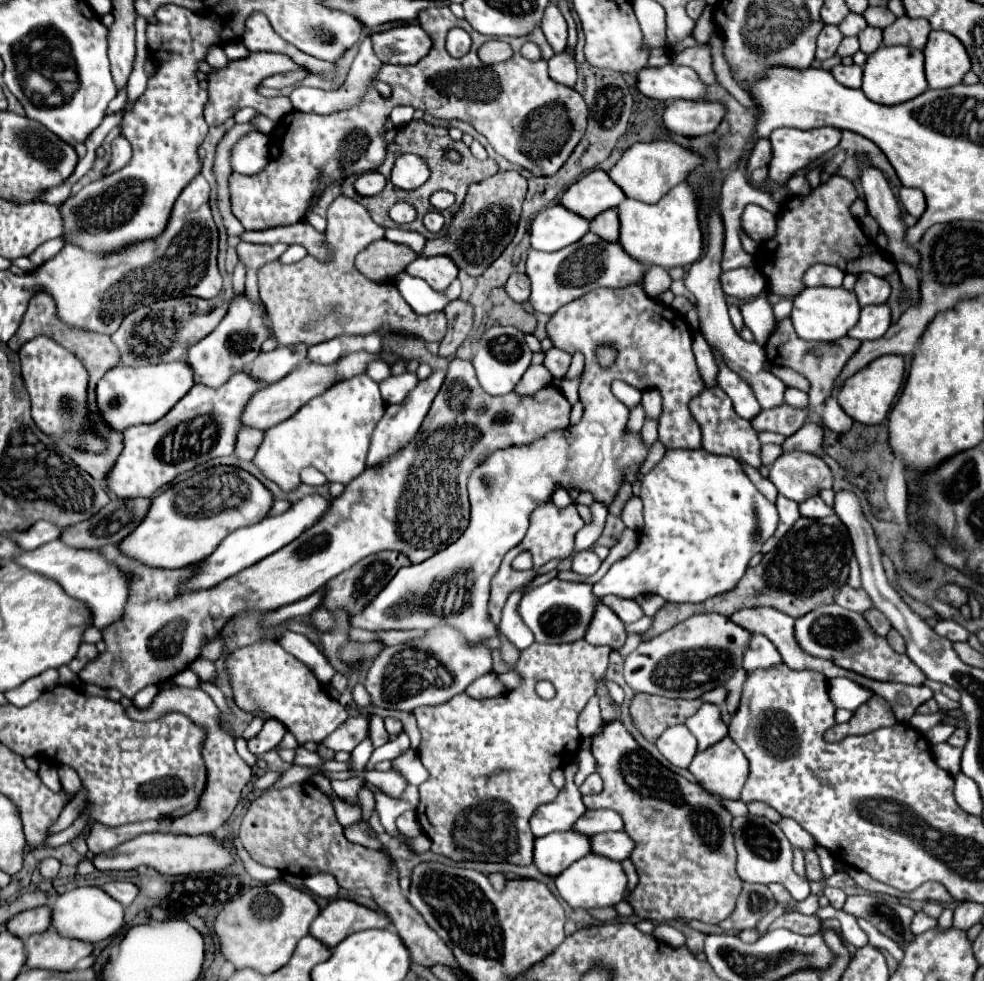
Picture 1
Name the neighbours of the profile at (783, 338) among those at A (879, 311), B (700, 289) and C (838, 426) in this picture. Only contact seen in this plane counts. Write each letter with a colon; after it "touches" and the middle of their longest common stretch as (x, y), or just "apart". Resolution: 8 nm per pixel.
A: touches (854, 338)
B: touches (764, 355)
C: touches (825, 400)

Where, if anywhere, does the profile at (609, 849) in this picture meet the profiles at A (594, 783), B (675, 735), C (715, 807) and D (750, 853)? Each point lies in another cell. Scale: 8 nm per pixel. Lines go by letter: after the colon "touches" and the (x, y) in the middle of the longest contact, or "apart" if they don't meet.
A: apart
B: apart
C: touches (631, 840)
D: apart

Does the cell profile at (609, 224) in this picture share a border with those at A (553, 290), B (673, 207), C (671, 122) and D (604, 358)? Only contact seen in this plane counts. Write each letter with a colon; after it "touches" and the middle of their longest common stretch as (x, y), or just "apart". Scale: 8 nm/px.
A: touches (602, 238)
B: touches (618, 224)
C: apart
D: apart

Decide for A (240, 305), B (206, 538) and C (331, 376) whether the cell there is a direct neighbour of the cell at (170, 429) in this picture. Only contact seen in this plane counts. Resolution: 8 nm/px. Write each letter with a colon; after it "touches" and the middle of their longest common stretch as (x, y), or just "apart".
A: touches (223, 383)
B: touches (159, 491)
C: touches (245, 405)

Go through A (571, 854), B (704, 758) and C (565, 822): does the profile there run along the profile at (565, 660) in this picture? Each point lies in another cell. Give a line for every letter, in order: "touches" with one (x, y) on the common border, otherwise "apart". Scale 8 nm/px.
A: touches (532, 850)
B: apart
C: touches (535, 810)

